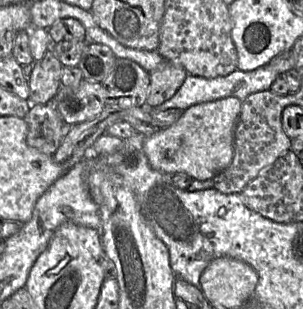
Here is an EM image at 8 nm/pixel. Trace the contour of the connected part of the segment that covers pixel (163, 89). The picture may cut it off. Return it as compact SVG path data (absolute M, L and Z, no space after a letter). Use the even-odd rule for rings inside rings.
M164 60L161 65L150 72L147 105L156 107L172 98L187 76L188 73L183 67Z

